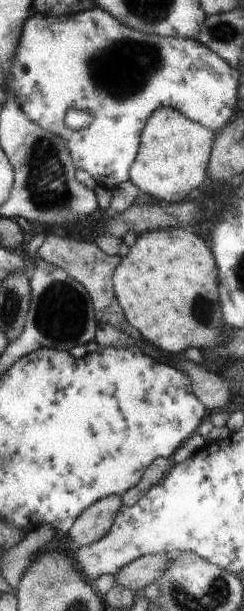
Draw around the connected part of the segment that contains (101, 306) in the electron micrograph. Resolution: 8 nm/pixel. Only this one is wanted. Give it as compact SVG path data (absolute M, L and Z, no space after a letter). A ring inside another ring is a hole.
M49 234L43 244L37 250L42 259L52 262L54 265L65 269L73 278L76 278L90 292L95 305L95 314L99 325L112 324L114 327L122 328L122 323L127 321L124 310L118 301L115 285L114 274L121 262L121 257L116 254L108 255L104 253L93 241L83 239L68 239L60 237L59 234Z

